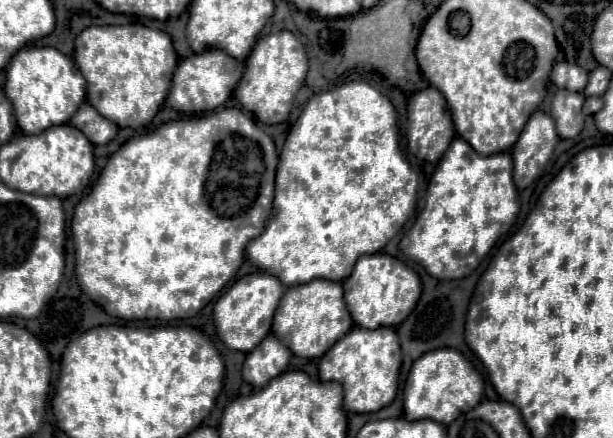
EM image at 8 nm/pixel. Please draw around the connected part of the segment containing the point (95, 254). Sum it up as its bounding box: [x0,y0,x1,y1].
[72,109,278,319]

